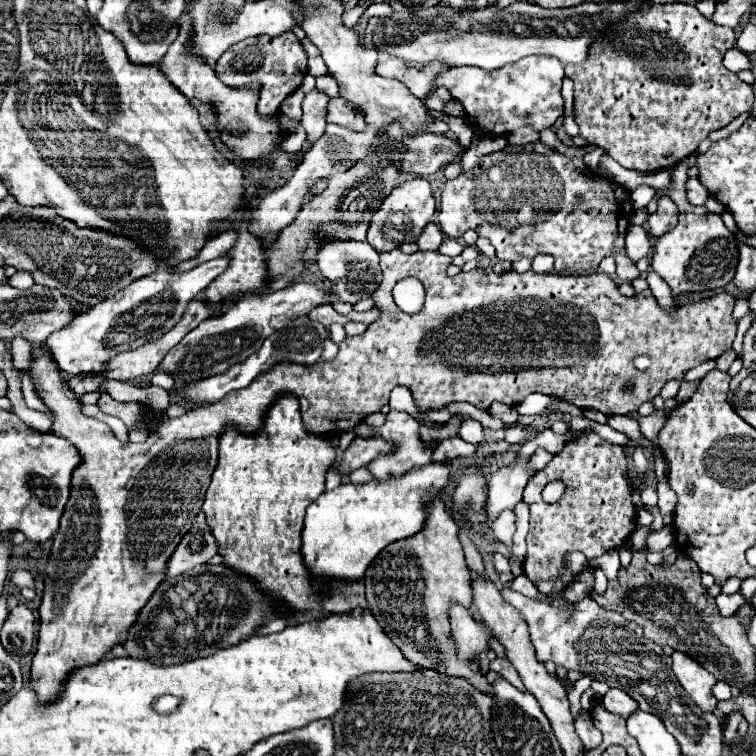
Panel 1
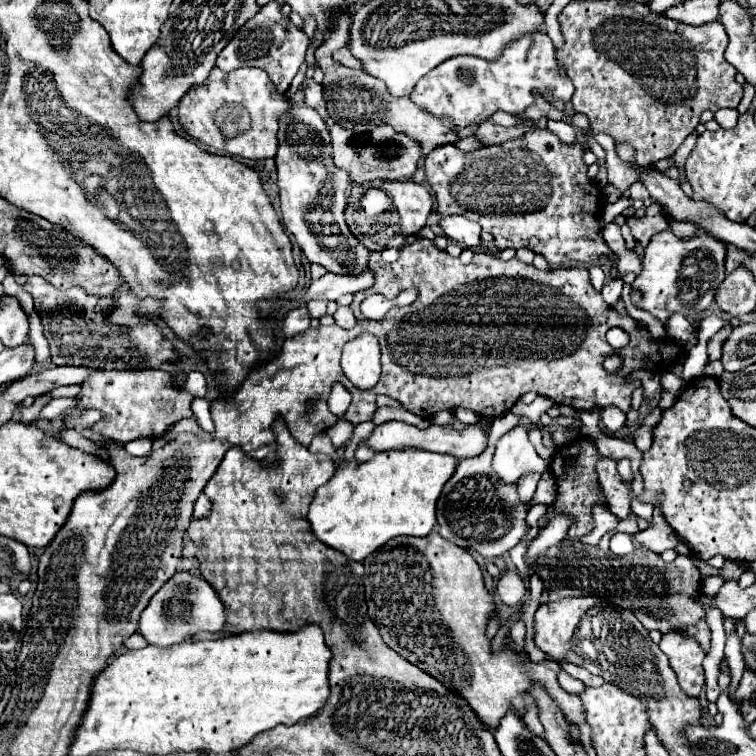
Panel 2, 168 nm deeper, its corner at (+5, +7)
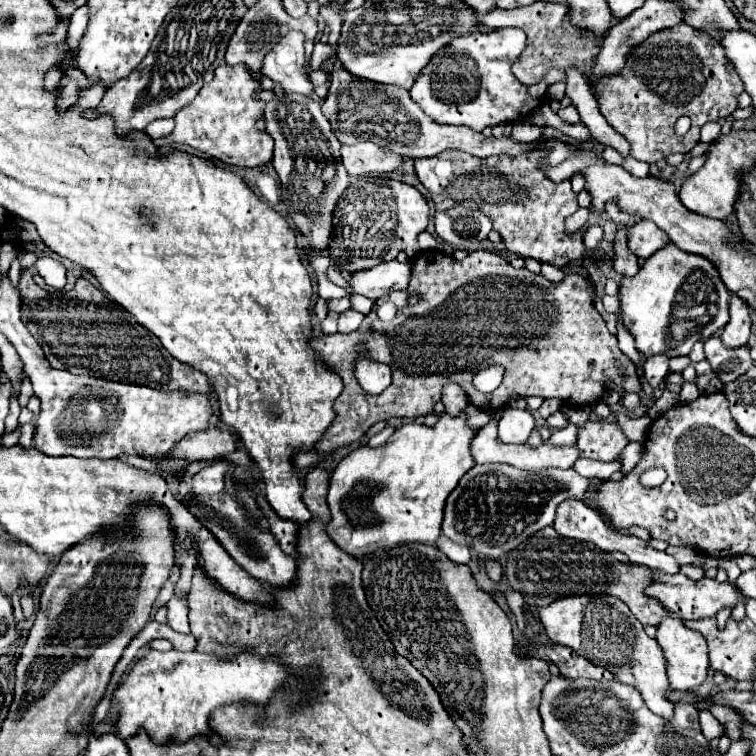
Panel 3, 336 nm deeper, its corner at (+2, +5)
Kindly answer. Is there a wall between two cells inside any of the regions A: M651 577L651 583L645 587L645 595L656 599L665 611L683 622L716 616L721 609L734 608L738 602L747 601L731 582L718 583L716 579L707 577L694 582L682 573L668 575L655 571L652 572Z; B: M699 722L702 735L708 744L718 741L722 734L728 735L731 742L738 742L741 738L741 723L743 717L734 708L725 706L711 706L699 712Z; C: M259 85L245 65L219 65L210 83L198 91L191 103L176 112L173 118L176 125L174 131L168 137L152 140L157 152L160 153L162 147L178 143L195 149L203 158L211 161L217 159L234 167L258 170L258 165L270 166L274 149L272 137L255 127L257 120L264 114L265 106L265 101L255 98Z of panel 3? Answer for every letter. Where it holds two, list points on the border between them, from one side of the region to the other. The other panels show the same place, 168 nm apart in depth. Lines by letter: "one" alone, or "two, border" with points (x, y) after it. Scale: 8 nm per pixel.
A: one
B: two, border (709, 709), (709, 712), (718, 721), (724, 732)
C: one

